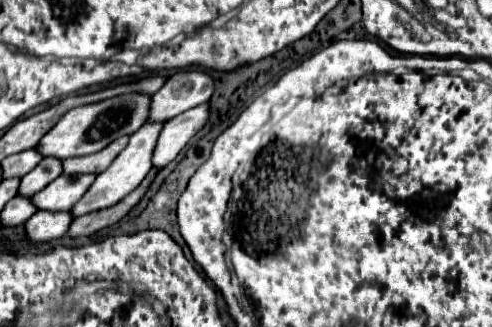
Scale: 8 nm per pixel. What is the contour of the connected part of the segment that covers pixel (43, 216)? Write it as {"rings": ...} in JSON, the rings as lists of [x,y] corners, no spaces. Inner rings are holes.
{"rings":[[[37,211],[25,223],[25,231],[33,243],[49,243],[49,241],[61,239],[67,233],[71,221],[73,217],[67,211],[57,211],[57,213]]]}

